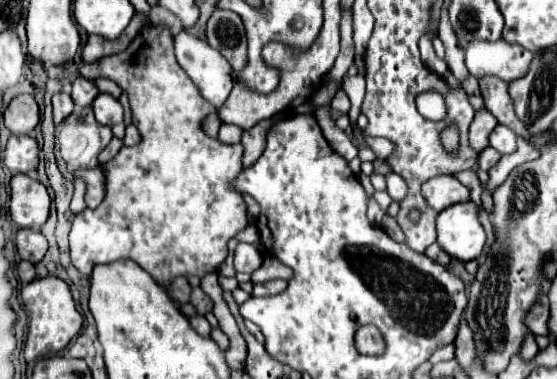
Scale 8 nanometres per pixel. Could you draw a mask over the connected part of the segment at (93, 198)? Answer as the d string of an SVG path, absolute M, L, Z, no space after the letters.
M94 168L94 170L80 170L78 174L74 174L74 180L84 180L86 182L86 206L88 208L96 208L102 202L104 196L104 174L102 170Z

